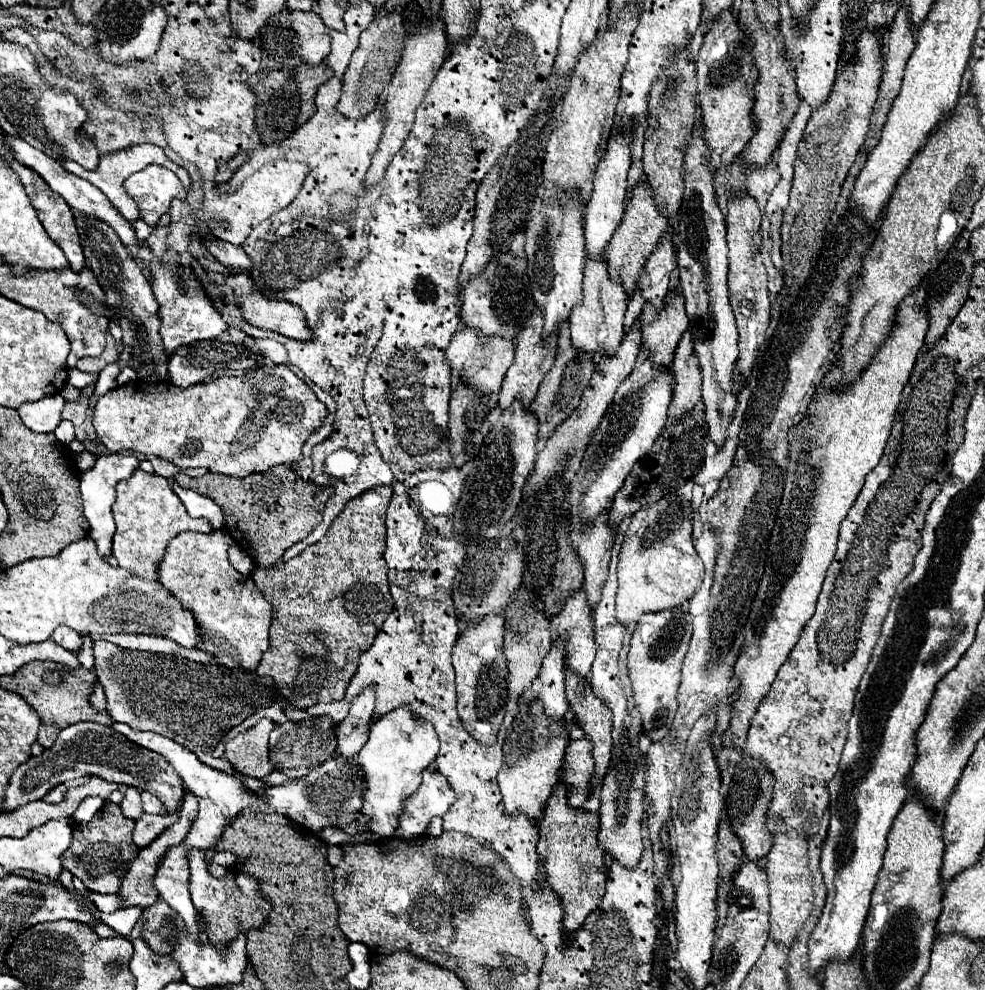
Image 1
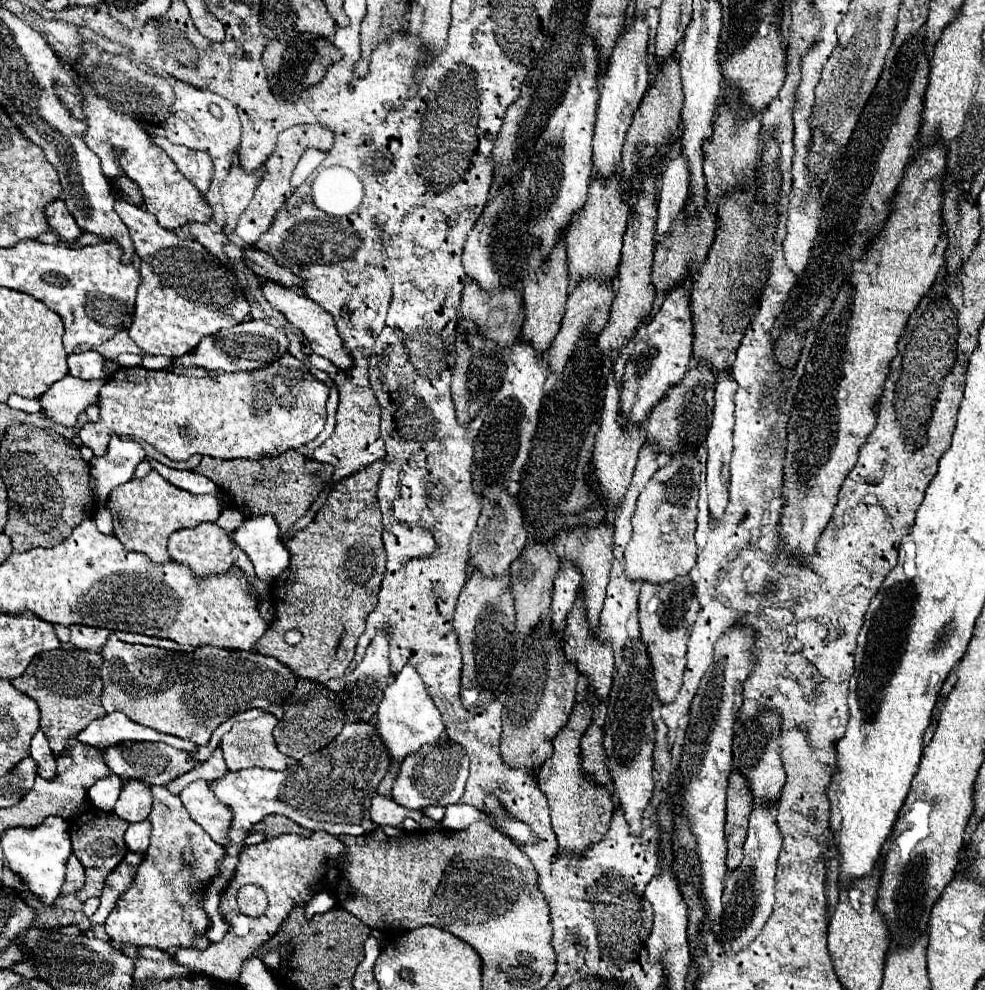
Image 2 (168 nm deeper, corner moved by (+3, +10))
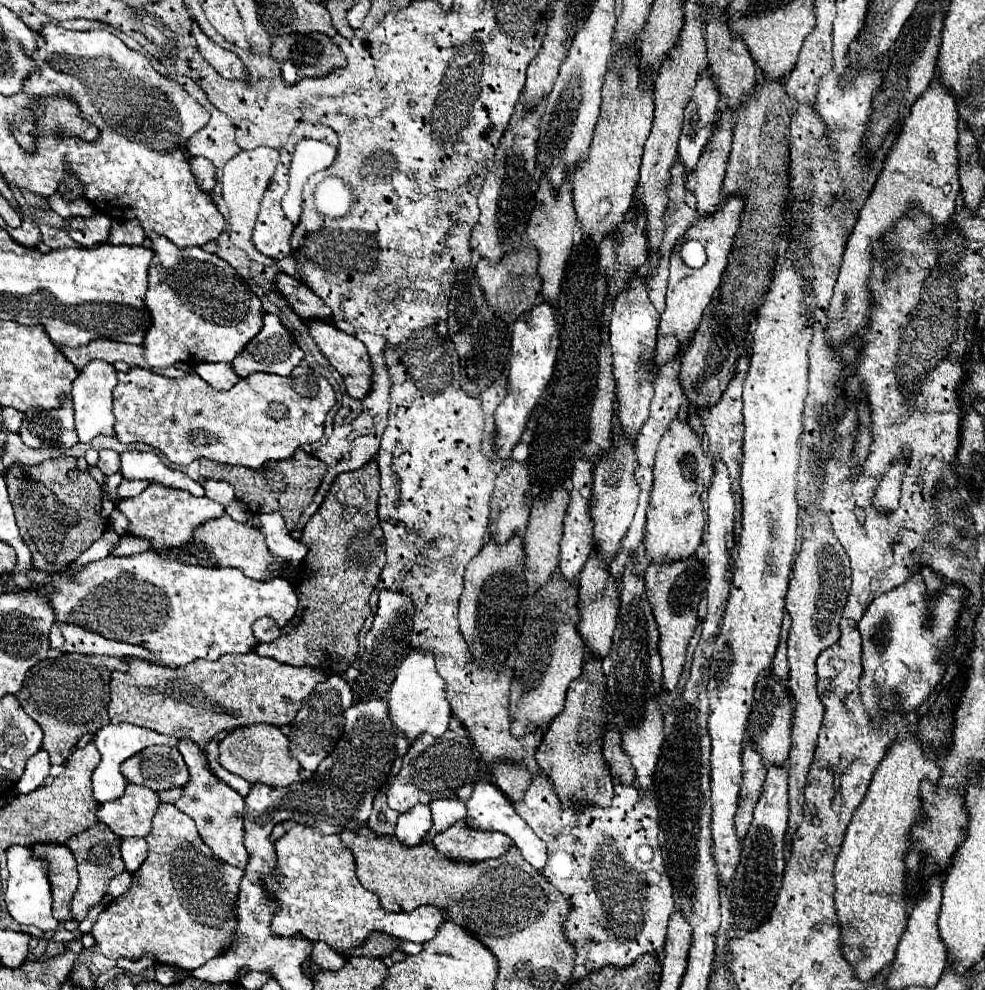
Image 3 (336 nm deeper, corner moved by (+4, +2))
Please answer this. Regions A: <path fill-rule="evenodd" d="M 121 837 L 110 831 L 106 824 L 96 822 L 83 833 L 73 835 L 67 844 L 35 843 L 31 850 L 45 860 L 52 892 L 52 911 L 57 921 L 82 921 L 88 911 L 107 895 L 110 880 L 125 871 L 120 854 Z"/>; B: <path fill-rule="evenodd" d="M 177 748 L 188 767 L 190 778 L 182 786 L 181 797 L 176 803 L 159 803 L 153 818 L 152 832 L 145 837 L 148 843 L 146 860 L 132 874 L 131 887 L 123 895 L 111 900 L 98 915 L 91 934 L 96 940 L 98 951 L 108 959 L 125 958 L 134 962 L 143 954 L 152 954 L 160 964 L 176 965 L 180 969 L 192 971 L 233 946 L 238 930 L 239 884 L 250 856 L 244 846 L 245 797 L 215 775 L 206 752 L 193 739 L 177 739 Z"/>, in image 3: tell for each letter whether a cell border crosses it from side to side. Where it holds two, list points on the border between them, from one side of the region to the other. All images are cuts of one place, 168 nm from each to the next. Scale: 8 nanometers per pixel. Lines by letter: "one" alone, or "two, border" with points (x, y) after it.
A: two, border (67, 844), (76, 862), (78, 873), (78, 884), (70, 903), (71, 914), (74, 918)
B: two, border (173, 803), (192, 819), (199, 837), (218, 858), (242, 869)

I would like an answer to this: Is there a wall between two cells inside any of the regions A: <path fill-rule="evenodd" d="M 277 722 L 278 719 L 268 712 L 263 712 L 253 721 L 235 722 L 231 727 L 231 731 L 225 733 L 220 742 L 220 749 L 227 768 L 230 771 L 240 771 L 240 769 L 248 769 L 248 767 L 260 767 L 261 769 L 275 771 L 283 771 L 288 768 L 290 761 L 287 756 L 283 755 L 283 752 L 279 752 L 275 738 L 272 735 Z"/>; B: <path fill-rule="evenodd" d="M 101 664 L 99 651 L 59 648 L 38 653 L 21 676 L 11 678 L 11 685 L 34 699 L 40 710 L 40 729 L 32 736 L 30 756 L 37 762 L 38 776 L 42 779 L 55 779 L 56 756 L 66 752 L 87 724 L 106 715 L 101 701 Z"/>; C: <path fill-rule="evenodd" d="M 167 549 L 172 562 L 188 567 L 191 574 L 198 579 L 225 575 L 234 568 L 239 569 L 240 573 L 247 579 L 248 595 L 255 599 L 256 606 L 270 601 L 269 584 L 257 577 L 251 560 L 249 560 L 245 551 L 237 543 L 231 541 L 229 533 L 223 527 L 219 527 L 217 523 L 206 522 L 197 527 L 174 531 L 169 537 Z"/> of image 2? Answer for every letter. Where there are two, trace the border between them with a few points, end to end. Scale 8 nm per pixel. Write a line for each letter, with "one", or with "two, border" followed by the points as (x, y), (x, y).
A: one
B: two, border (40, 728), (48, 742), (49, 748), (56, 755)
C: one

